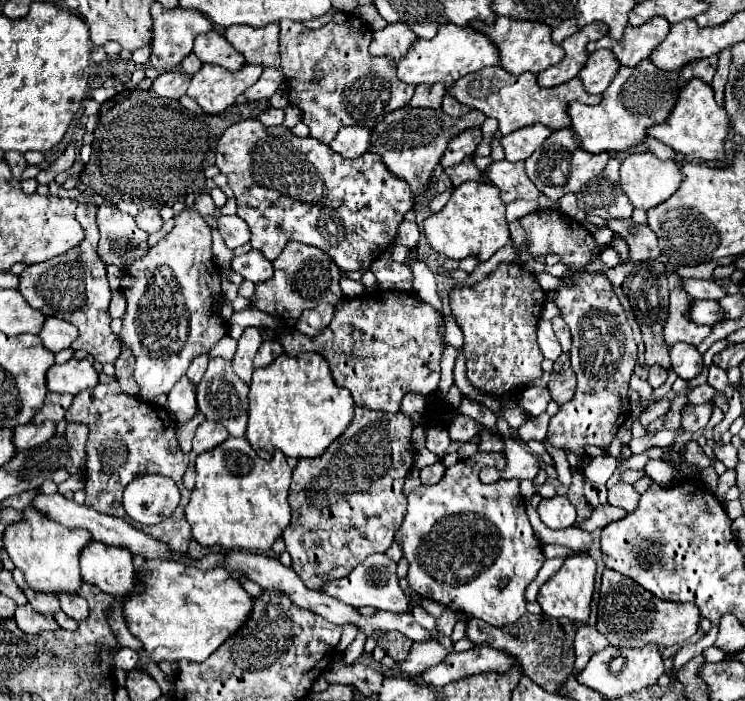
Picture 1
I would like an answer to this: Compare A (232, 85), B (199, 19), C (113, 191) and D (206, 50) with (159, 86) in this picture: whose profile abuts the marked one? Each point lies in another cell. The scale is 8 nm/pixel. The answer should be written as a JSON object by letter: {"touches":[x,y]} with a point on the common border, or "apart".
{"A":{"touches":[188,85]},"B":{"touches":[169,70]},"C":{"touches":[163,97]},"D":"apart"}

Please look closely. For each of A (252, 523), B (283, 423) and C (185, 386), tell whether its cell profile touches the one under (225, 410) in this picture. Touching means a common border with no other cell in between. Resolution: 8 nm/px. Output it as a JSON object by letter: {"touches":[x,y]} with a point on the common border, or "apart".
{"A":{"touches":[236,437]},"B":{"touches":[248,410]},"C":{"touches":[196,396]}}

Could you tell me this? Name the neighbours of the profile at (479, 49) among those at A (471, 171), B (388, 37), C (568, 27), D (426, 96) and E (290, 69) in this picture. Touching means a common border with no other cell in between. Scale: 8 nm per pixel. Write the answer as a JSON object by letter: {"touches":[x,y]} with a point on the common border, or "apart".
{"A":"apart","B":{"touches":[408,51]},"C":"apart","D":{"touches":[433,84]},"E":{"touches":[400,78]}}

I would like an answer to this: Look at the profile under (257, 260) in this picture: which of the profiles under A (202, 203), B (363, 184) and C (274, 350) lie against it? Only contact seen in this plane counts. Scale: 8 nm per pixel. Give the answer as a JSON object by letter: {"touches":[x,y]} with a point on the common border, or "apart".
{"A":"apart","B":{"touches":[262,254]},"C":"apart"}

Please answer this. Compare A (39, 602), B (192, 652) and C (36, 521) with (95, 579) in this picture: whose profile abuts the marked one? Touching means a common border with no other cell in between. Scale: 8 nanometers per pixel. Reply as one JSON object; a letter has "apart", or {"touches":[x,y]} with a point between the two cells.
{"A":"apart","B":{"touches":[143,583]},"C":{"touches":[79,560]}}

